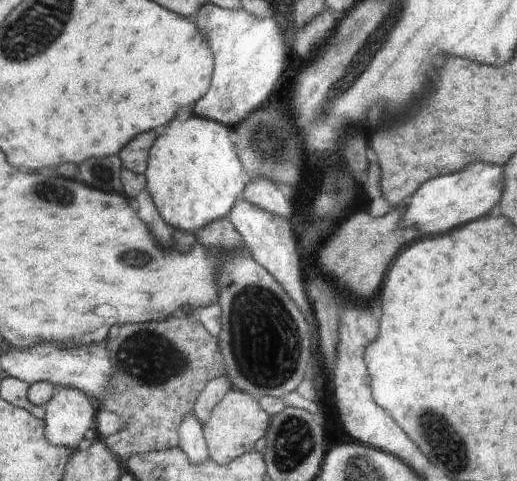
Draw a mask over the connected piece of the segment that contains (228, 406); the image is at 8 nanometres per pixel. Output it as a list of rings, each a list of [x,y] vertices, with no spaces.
[[[231,387],[226,397],[214,407],[210,419],[204,425],[204,441],[210,459],[220,465],[228,465],[240,455],[251,452],[254,449],[254,443],[265,437],[268,425],[270,425],[270,417],[260,406],[258,399],[248,392]]]

